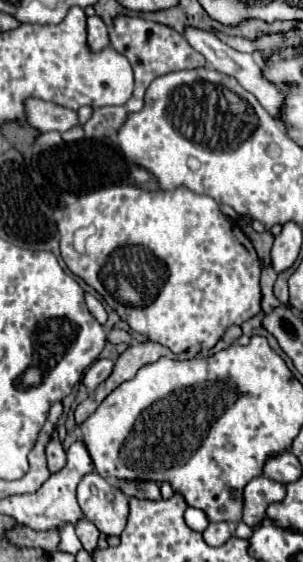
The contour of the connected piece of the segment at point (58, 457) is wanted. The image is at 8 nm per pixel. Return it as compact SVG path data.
M52 439L52 441L46 445L46 461L48 461L50 473L56 473L56 471L60 471L60 469L66 465L66 453L64 453L60 441L54 441L54 439Z

